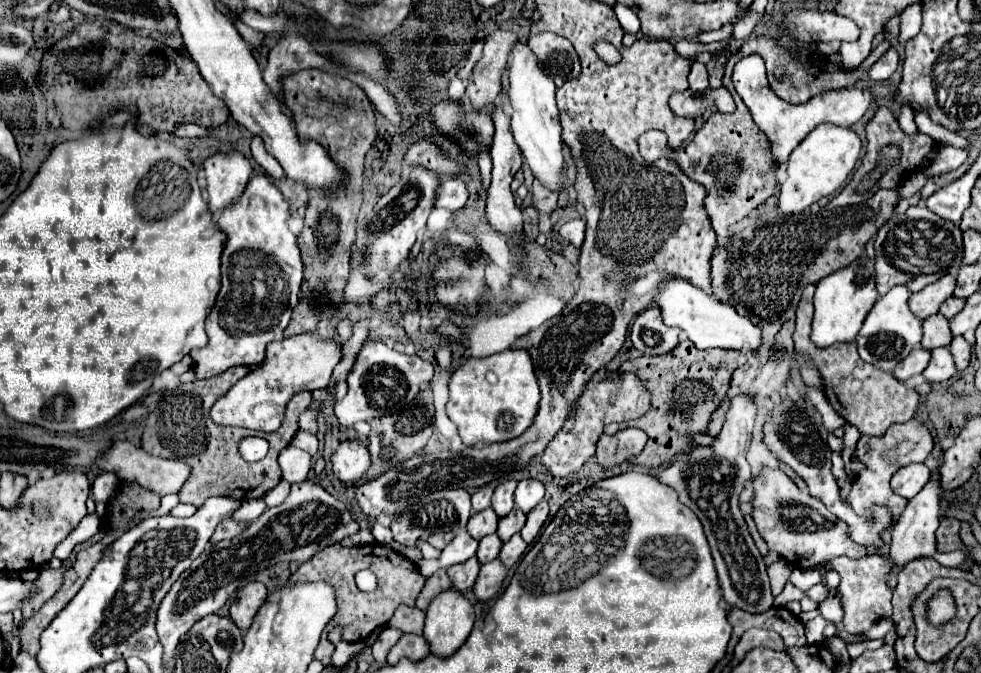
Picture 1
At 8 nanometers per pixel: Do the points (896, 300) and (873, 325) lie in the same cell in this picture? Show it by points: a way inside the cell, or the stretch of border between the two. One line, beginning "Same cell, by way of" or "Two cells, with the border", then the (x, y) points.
Same cell, by way of (889, 315)

